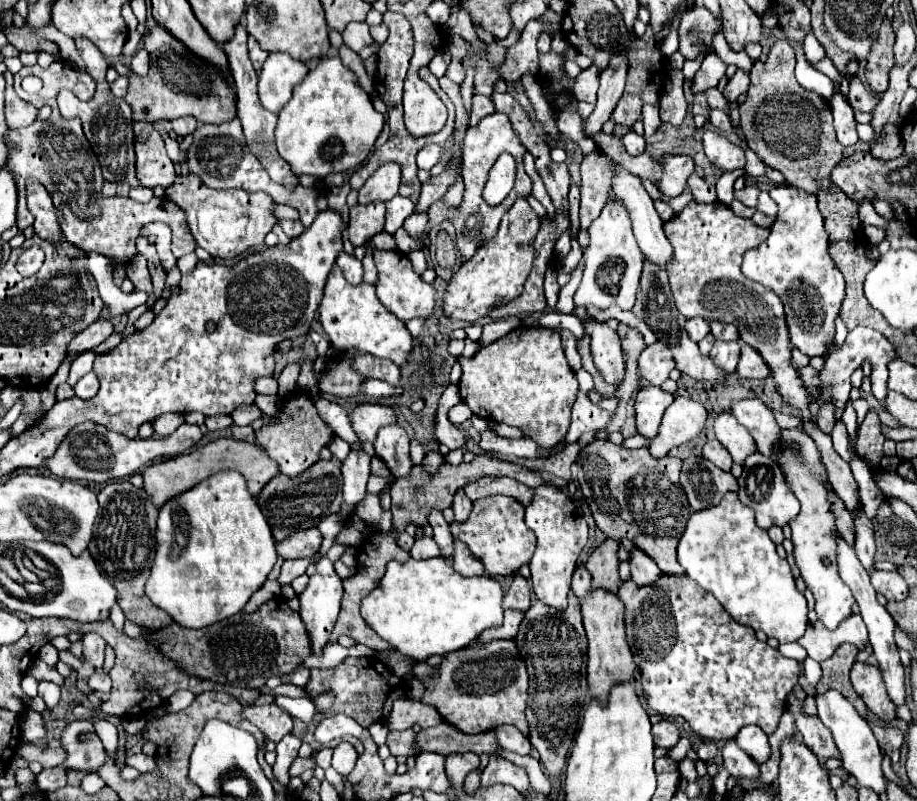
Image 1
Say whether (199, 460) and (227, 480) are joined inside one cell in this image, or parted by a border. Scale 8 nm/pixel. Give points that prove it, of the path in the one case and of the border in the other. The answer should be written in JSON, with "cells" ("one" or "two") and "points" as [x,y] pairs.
{"cells":"two","points":[[191,488],[219,471],[232,469],[239,471],[239,473],[245,476],[251,495]]}

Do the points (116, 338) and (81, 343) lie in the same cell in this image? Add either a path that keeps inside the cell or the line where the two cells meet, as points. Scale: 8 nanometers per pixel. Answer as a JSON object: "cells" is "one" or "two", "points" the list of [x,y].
{"cells":"two","points":[[93,350],[93,348],[97,347],[105,340],[107,340],[114,332]]}

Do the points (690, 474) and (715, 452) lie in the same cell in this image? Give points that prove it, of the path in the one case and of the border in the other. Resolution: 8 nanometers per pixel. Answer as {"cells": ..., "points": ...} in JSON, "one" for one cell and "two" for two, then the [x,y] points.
{"cells":"two","points":[[703,456],[705,459],[711,461],[711,463],[714,463],[719,469],[722,469],[726,472],[730,472]]}

